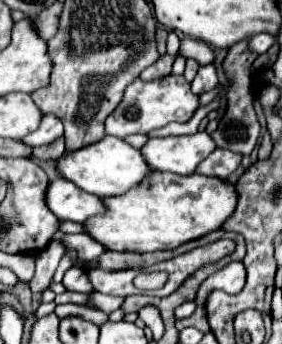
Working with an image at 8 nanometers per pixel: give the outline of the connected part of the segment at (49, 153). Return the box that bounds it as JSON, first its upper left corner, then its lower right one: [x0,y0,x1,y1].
[32,137,66,161]

